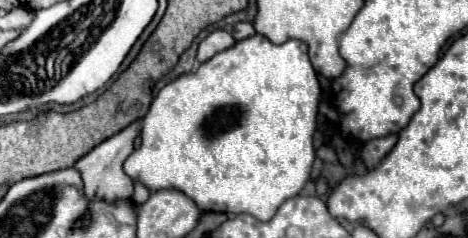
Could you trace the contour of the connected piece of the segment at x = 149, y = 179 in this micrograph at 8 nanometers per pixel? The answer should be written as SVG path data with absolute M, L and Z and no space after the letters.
M255 34L251 38L239 40L235 46L215 54L211 60L203 62L197 72L183 74L155 96L147 116L143 118L143 128L141 128L141 146L127 158L125 162L125 172L133 178L143 182L151 190L163 190L163 188L177 188L183 194L187 194L201 210L205 212L225 212L225 214L251 214L263 222L267 218L273 218L275 210L287 200L297 196L303 186L309 180L311 166L315 160L315 148L313 148L313 132L315 132L315 120L317 120L317 102L321 96L321 86L315 74L315 68L309 60L309 48L301 40L287 40L281 46L271 44L265 36Z

